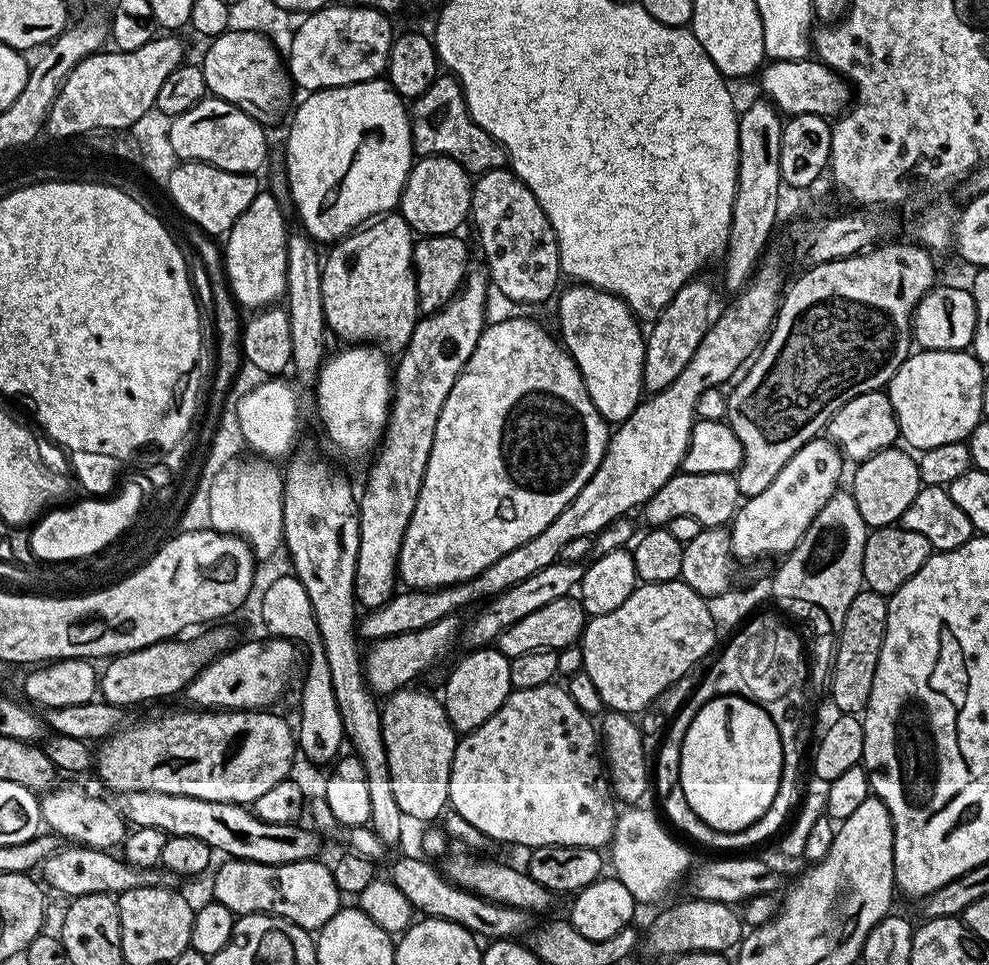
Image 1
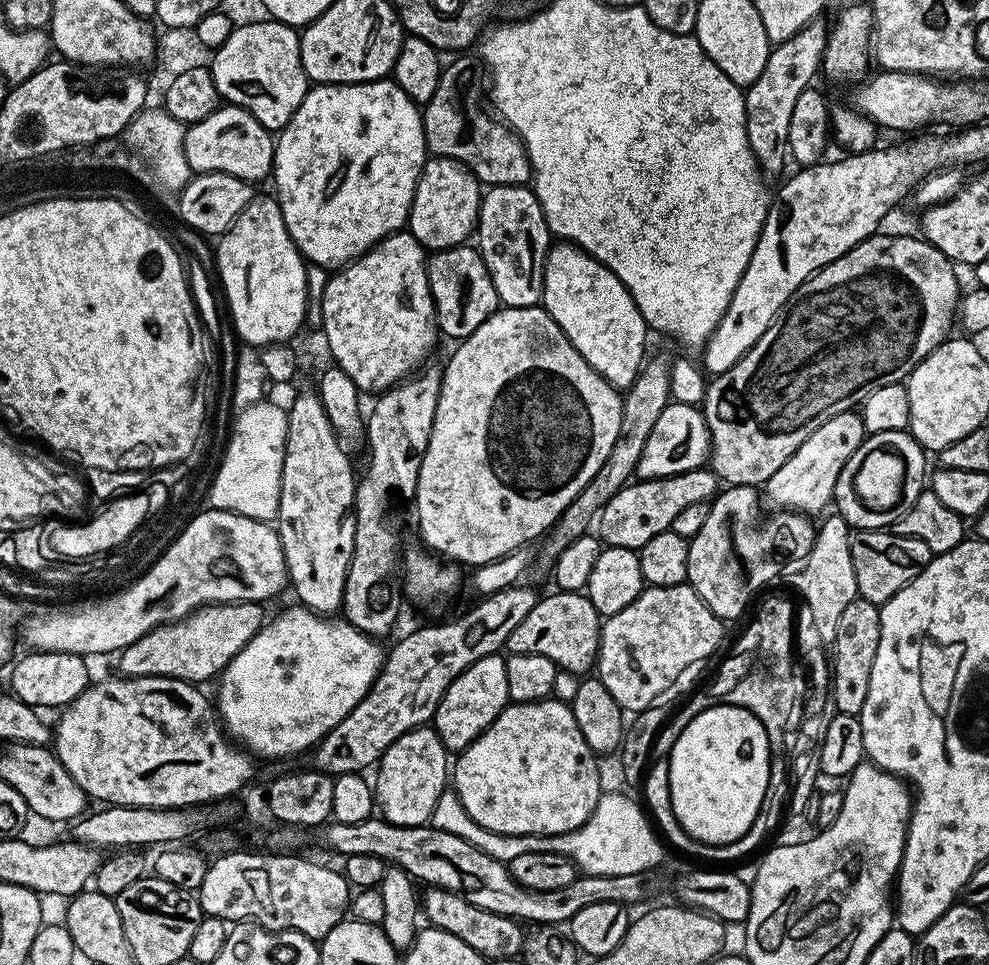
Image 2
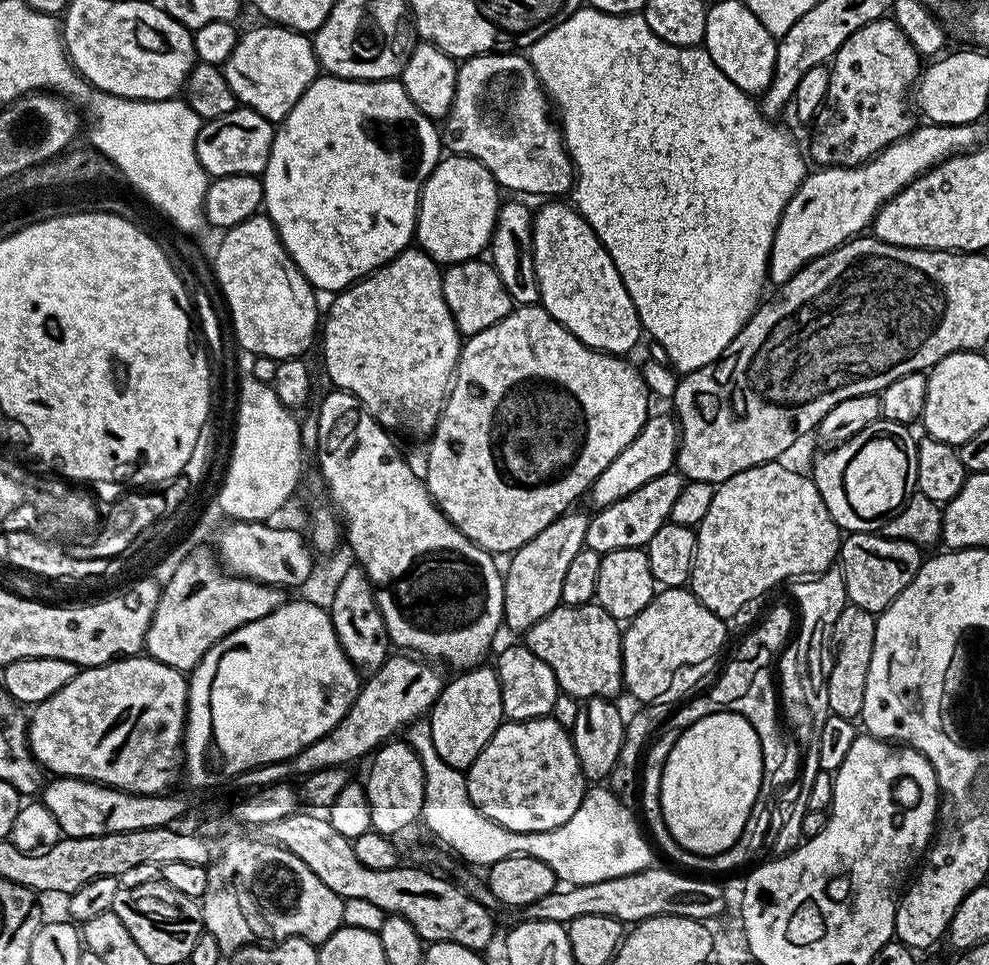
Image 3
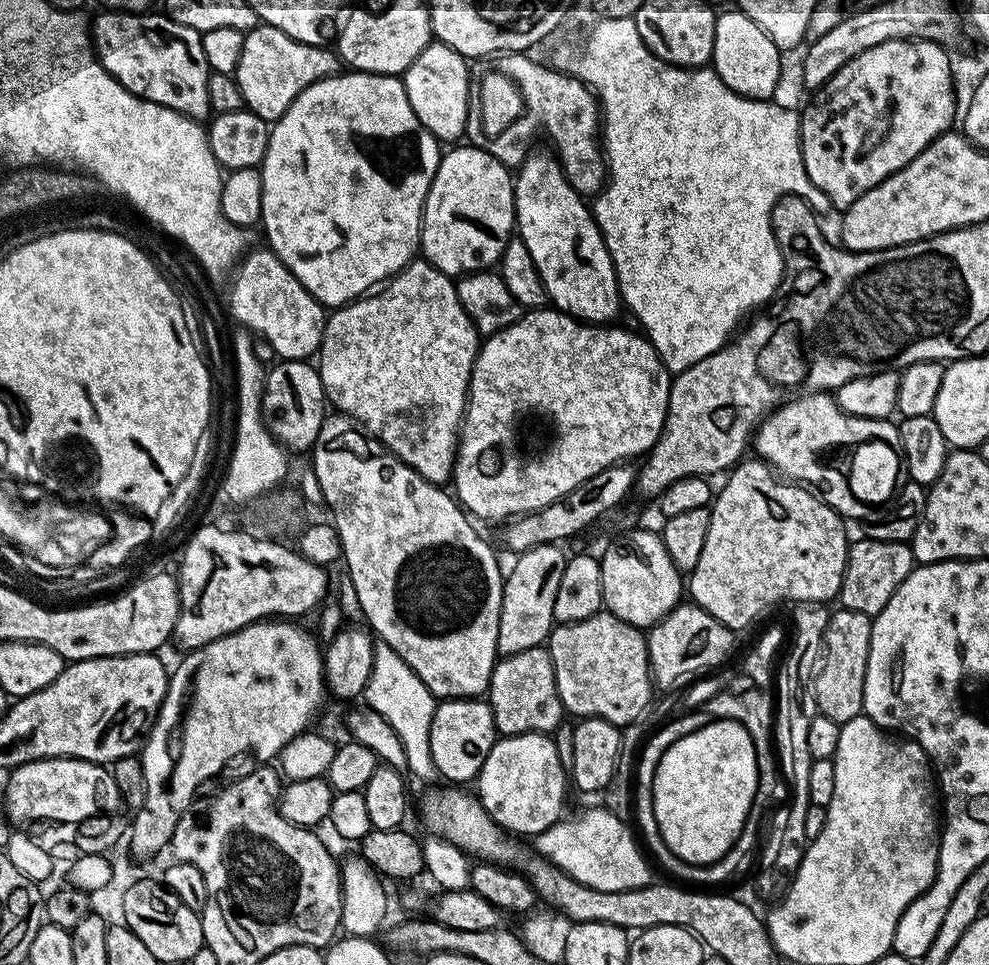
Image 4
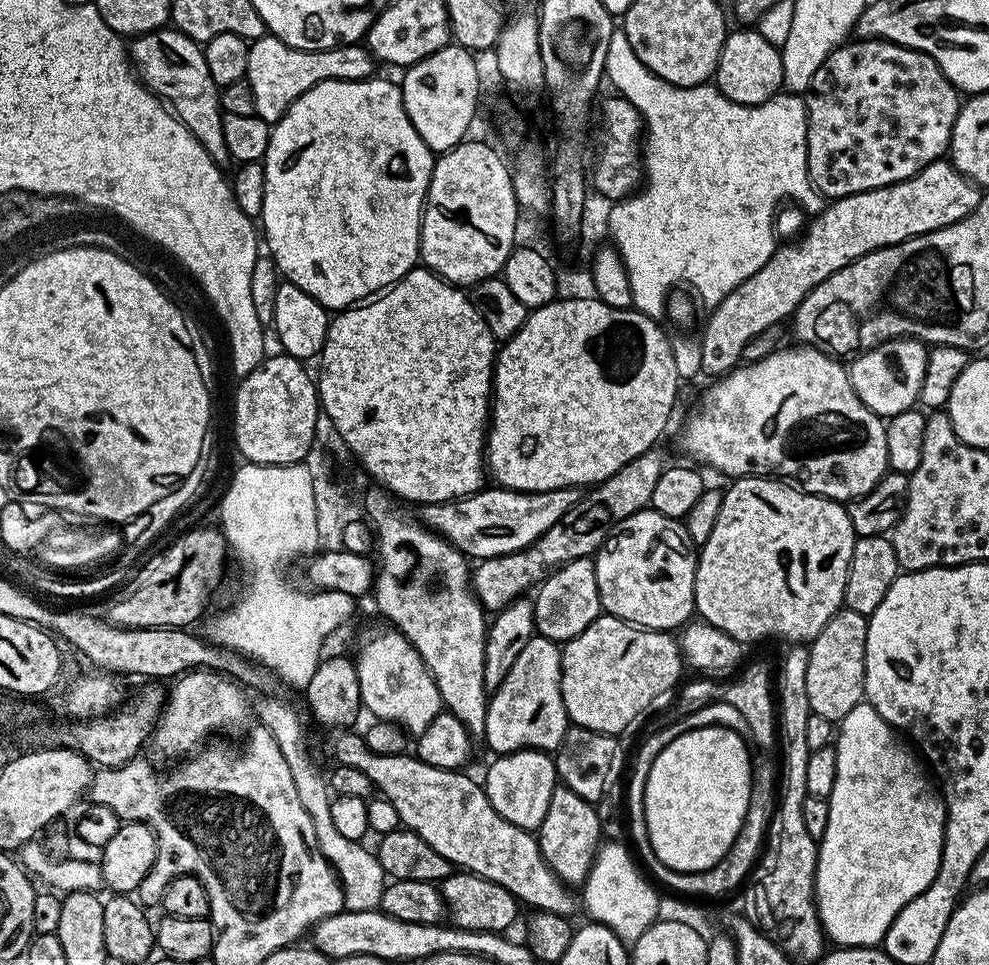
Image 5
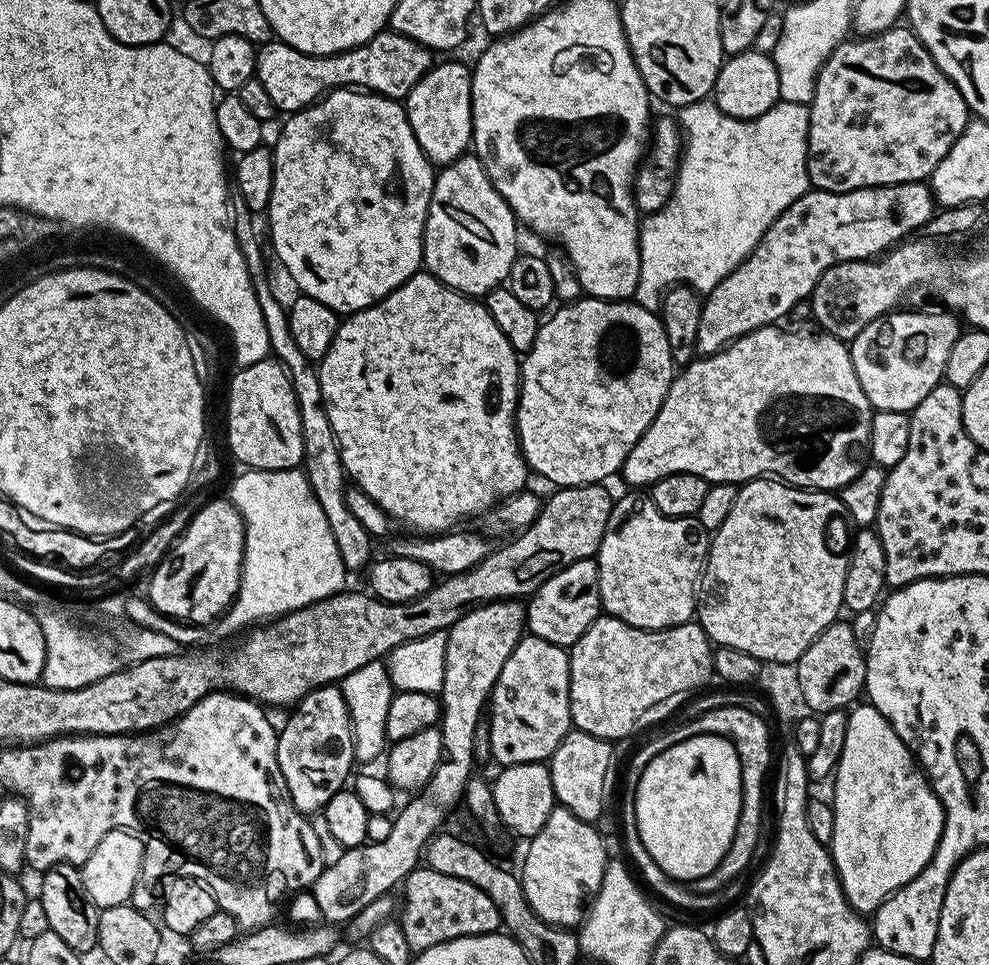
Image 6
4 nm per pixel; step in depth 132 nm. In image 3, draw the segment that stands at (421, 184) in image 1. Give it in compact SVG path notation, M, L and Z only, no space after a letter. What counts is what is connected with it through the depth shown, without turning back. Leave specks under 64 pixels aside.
M445 155L436 165L436 169L428 175L428 181L420 191L420 211L416 213L415 243L441 266L477 259L483 253L480 251L483 248L485 251L491 245L492 236L496 232L496 219L502 203L500 195L502 192L496 179L492 177L490 170L486 170L482 162L478 162L472 156Z

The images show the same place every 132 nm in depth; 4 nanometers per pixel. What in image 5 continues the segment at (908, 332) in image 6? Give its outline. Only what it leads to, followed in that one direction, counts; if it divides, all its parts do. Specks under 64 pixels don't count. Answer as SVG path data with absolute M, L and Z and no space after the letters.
M907 338L888 340L877 348L859 353L853 360L856 361L850 364L848 376L860 401L877 416L897 416L919 401L928 361L928 348L921 341Z

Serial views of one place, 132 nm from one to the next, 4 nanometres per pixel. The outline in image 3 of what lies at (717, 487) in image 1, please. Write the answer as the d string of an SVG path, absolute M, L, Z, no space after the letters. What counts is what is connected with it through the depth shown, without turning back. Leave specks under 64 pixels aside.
M673 470L666 474L658 474L658 478L650 478L646 486L638 486L634 494L626 494L618 502L593 511L589 515L589 526L586 528L585 545L601 554L614 550L630 550L644 548L662 530L664 524L670 521L670 509L682 494L686 481L679 472Z

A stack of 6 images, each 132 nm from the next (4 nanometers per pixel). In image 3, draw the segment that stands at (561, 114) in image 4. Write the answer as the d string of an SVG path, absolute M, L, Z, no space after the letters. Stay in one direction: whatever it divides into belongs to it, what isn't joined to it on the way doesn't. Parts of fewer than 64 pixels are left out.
M489 52L483 56L469 56L467 60L457 67L456 100L446 117L448 136L452 139L451 151L461 156L472 156L478 162L482 162L486 166L486 170L490 170L490 174L496 179L496 183L501 189L507 190L509 188L512 192L525 192L528 196L544 196L540 198L563 197L560 195L563 192L564 195L571 193L576 183L576 166L572 163L572 158L568 155L568 150L564 146L564 138L553 113L552 116L548 113L548 104L550 108L549 97L546 95L540 81L537 80L536 71L532 68L531 62L528 61L527 55L517 54L516 52Z

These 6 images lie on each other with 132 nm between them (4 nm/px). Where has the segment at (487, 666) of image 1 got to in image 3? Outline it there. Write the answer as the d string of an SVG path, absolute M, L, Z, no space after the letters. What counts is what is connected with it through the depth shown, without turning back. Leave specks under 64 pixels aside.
M477 666L461 671L452 681L449 679L427 717L430 730L434 734L434 750L438 750L442 762L461 770L467 770L474 758L482 754L486 742L494 738L505 719L498 674L495 667L484 667Z

